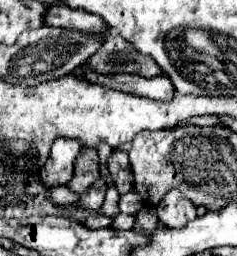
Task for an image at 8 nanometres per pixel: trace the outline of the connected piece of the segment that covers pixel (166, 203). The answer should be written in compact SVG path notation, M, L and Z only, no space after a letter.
M174 189L160 201L156 213L160 223L166 227L186 227L190 219L196 219L196 205Z

